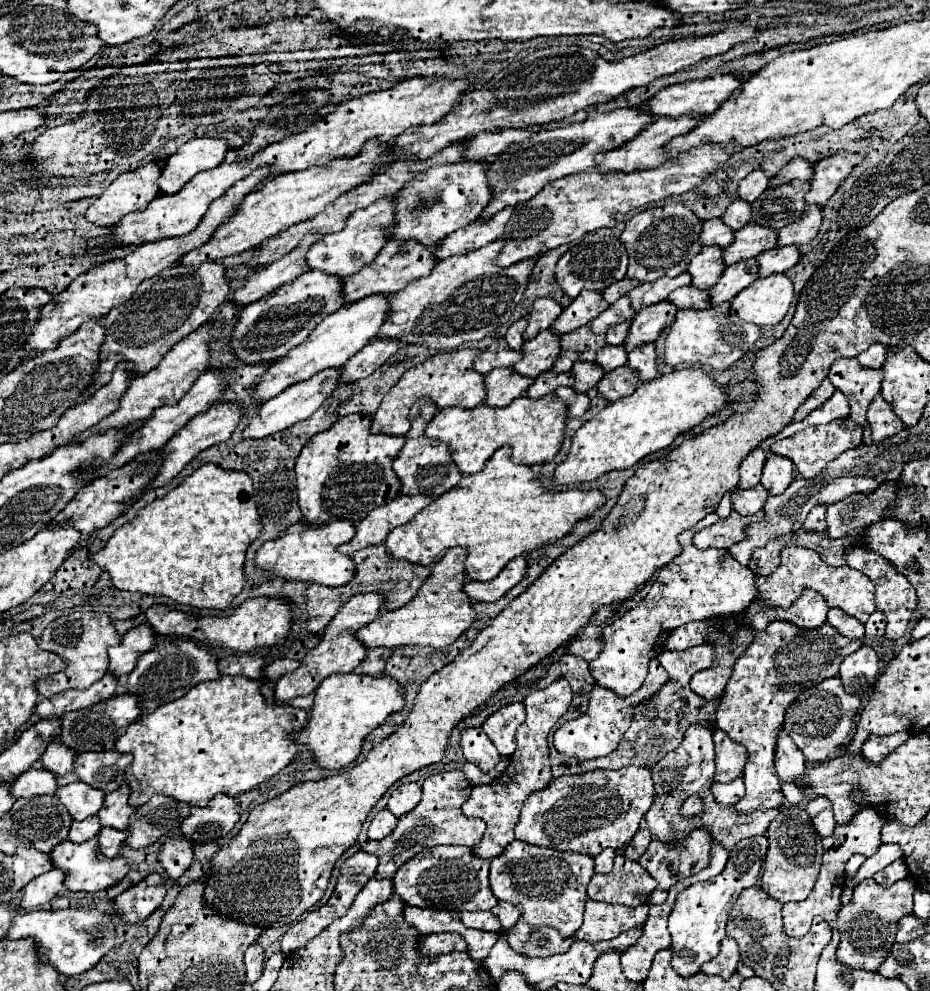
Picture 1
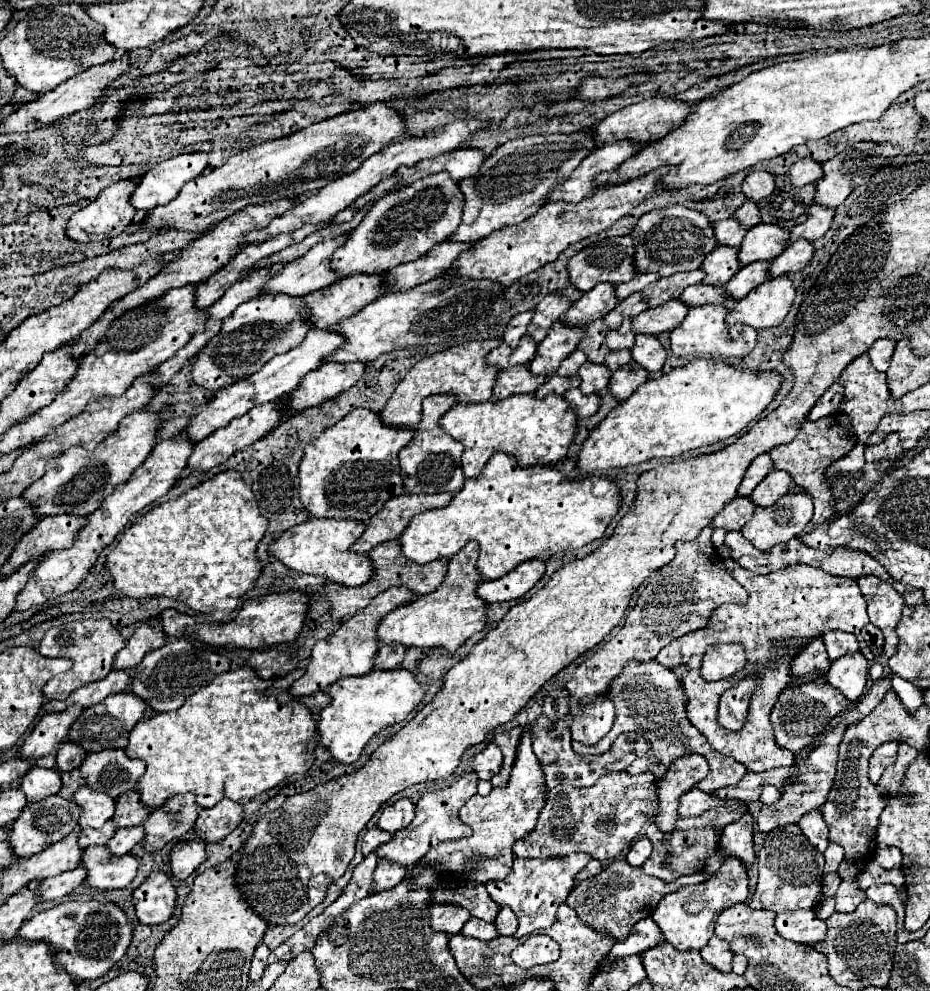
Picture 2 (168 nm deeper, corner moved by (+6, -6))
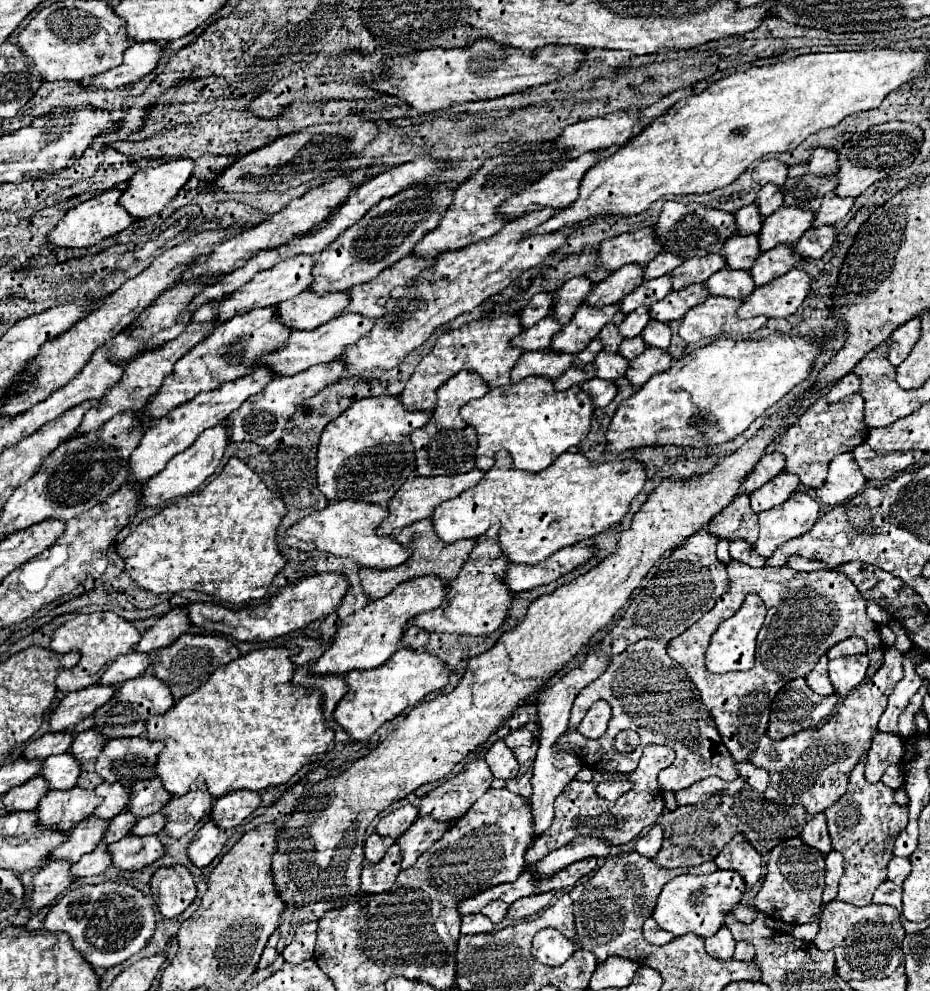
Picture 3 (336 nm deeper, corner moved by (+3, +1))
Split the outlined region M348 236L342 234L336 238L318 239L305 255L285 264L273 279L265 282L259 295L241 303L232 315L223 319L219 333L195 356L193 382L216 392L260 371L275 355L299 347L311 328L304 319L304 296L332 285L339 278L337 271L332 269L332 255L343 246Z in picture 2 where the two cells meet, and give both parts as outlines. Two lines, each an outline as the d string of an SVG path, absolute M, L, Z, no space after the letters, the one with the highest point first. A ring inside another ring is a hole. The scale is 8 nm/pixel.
M342 234L341 236L336 236L336 238L318 239L305 255L285 264L284 269L277 272L277 275L274 275L273 279L265 282L265 285L260 289L260 294L305 296L308 293L313 293L313 291L319 291L320 289L324 289L324 287L328 287L328 285L332 285L339 278L337 271L332 269L332 255L339 247L343 246L348 236L349 234Z
M263 293L238 305L232 315L223 319L219 333L195 356L193 382L216 392L260 371L275 355L299 347L311 328L304 319L303 301L304 296Z

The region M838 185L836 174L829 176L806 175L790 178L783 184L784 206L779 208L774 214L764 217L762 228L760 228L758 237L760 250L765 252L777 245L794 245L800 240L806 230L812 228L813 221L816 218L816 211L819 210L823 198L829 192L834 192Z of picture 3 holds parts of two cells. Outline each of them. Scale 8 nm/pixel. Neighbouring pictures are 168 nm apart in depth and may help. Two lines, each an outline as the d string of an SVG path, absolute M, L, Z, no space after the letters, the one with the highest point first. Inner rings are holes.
M836 174L829 176L806 175L790 178L783 184L784 205L803 209L819 210L823 198L829 192L834 192L838 185Z
M783 206L774 214L764 217L762 228L760 228L758 237L760 250L765 252L777 245L794 245L800 240L806 230L812 228L813 221L816 218L816 211L803 209L796 206Z

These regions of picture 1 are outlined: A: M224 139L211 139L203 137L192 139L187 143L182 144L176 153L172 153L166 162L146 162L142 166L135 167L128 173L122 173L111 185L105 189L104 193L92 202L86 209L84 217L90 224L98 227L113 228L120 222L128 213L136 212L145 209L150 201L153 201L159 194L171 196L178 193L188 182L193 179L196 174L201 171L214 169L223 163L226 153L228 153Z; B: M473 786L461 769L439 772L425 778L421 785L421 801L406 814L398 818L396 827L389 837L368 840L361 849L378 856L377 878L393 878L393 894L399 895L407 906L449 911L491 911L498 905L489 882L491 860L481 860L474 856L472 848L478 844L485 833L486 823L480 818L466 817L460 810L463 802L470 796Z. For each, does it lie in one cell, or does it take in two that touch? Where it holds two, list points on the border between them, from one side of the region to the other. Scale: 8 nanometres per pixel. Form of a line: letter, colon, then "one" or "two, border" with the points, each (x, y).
A: two, border (162, 163), (156, 180), (159, 193)
B: two, border (471, 848), (462, 845), (439, 845), (423, 848), (403, 864), (393, 877)

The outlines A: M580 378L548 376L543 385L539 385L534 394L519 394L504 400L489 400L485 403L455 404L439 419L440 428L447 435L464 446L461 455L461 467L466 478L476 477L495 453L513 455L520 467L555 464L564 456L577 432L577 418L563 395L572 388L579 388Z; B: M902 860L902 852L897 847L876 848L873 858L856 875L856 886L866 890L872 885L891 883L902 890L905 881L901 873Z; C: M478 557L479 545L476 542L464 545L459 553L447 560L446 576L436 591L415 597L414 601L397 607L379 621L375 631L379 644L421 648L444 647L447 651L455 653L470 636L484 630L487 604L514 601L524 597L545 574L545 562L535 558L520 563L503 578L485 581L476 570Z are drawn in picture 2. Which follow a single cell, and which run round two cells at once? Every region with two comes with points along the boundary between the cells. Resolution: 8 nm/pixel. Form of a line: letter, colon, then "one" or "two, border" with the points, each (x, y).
A: two, border (533, 394), (536, 398), (543, 398), (550, 393), (562, 396)
B: two, border (874, 857), (884, 868), (898, 868), (900, 870)
C: two, border (483, 581), (477, 585), (476, 594), (486, 604)

